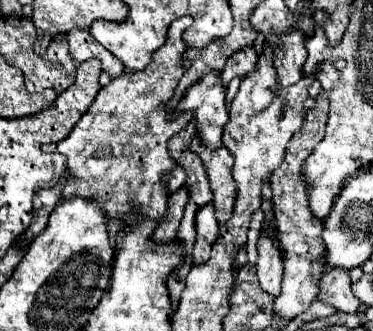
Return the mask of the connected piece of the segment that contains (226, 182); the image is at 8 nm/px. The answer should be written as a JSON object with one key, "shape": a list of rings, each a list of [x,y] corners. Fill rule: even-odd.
{"shape":[[[198,139],[190,143],[190,149],[198,153],[198,157],[204,161],[208,183],[214,193],[214,213],[218,223],[228,223],[232,217],[234,197],[236,197],[236,183],[232,179],[232,161],[234,157],[228,153],[226,147],[220,149],[208,149]]]}

